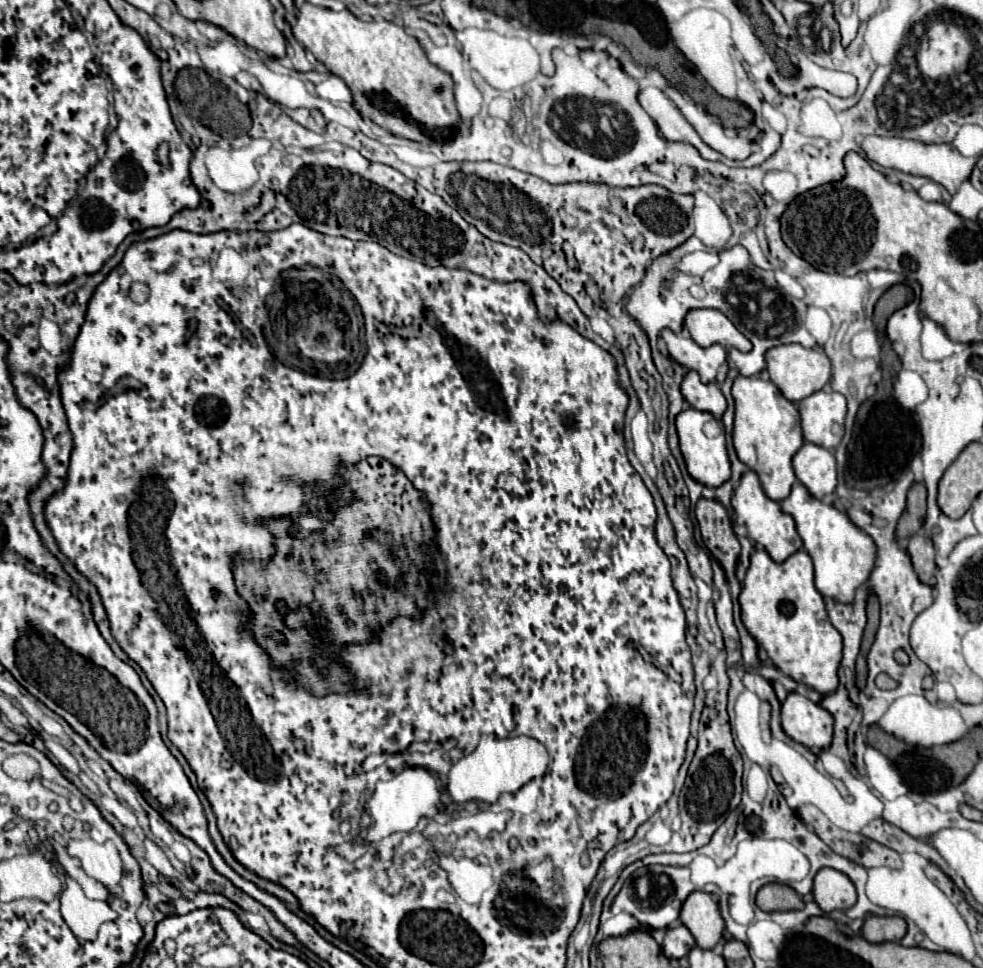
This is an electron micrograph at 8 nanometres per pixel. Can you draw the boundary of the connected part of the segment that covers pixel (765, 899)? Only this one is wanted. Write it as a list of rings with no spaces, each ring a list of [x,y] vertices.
[[[770,883],[764,885],[756,895],[756,905],[762,911],[790,911],[790,909],[804,909],[802,897],[788,885]]]

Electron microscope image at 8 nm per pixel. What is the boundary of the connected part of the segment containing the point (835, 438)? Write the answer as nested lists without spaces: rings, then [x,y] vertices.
[[[816,391],[798,405],[802,433],[808,443],[836,449],[844,437],[846,397],[834,391]]]

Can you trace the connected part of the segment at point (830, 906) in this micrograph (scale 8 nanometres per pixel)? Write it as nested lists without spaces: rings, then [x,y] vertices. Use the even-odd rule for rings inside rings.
[[[824,867],[814,877],[814,901],[824,913],[834,909],[850,909],[856,903],[856,889],[850,877],[832,867]]]

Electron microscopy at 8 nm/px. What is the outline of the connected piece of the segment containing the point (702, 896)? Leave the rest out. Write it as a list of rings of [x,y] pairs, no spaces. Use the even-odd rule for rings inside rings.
[[[696,891],[682,905],[680,923],[690,929],[702,949],[714,949],[724,935],[724,919],[710,893]]]

